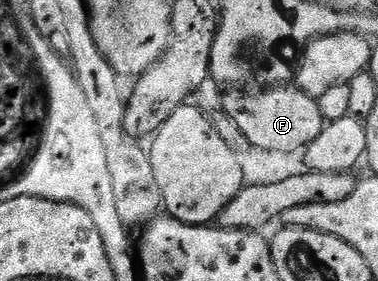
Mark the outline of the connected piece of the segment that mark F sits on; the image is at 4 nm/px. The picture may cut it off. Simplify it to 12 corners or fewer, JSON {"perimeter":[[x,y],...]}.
{"perimeter":[[298,86],[227,100],[248,145],[303,152],[325,123]]}

